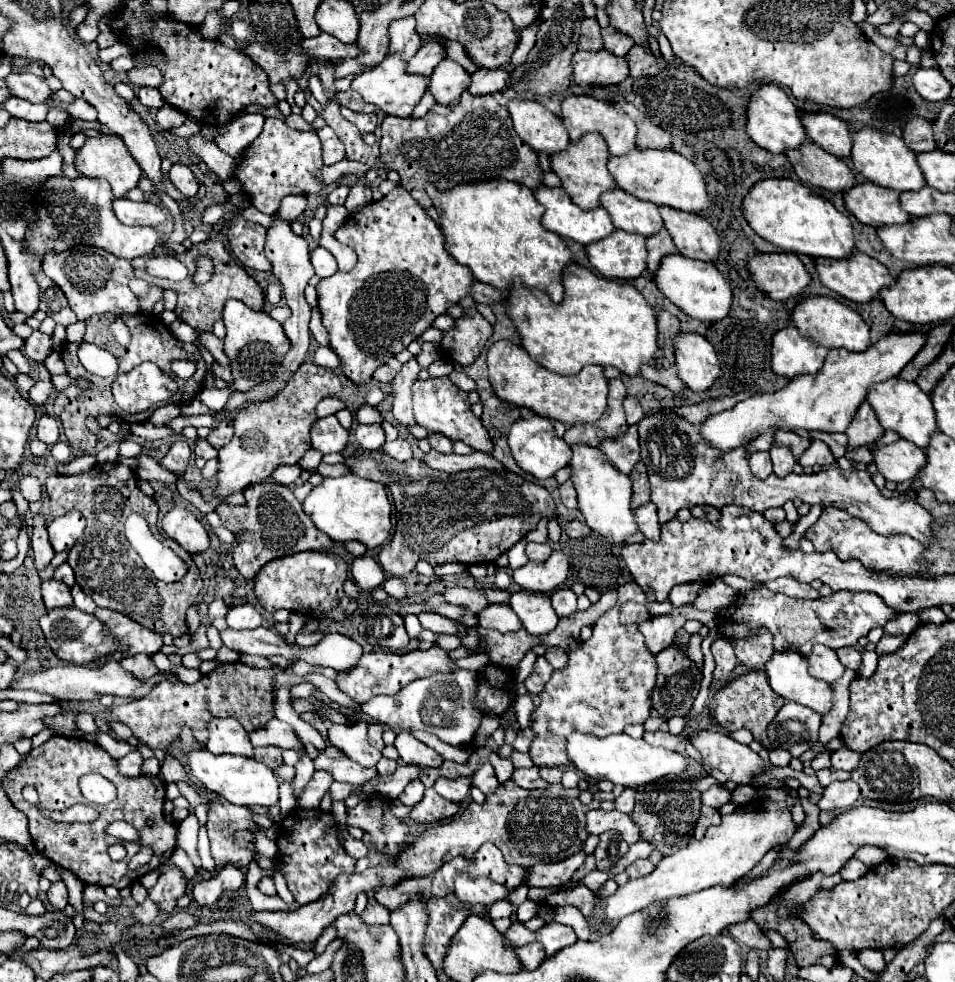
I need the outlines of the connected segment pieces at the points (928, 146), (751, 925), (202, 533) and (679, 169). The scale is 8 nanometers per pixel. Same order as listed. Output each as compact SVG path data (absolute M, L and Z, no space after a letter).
M916 117L904 125L902 139L904 139L906 147L914 153L924 153L924 151L936 149L936 141L932 135L932 123L922 117Z
M748 919L744 925L732 925L732 927L728 927L728 931L730 931L732 939L748 945L750 949L768 951L772 947L770 941L768 941L768 937L764 937L762 929L752 919Z
M174 507L164 515L162 531L190 555L204 553L210 545L208 529L196 519L192 511L184 507Z
M632 149L630 153L620 155L620 157L610 155L608 171L622 191L626 191L642 201L650 201L654 205L668 205L672 209L680 209L680 211L688 211L688 213L700 213L700 211L708 209L708 205L710 205L708 195L706 195L704 177L700 175L700 171L692 165L692 161L686 161L686 157L682 157L670 149L668 151Z

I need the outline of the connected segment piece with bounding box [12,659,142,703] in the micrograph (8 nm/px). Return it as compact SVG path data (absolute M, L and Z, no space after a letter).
M106 661L104 665L94 665L94 667L76 667L76 665L64 665L64 667L54 667L46 669L42 673L26 675L18 681L12 683L14 689L34 689L40 693L48 693L60 701L94 701L100 699L102 695L118 695L118 697L132 697L132 693L140 687L140 679L128 673L118 661Z

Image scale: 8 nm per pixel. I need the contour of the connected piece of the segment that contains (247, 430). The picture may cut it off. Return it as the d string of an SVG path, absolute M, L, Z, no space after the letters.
M302 363L296 371L296 377L292 377L288 389L284 389L280 397L264 401L264 405L246 405L240 409L240 413L234 415L232 441L218 449L220 471L216 475L216 497L226 499L228 495L246 489L246 485L252 485L258 479L270 479L274 469L280 465L296 465L310 449L310 427L318 419L316 405L324 397L340 395L340 391L342 385L338 375L314 363Z

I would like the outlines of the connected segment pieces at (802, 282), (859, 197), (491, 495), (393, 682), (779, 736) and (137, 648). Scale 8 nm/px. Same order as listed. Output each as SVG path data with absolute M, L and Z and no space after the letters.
M758 253L748 259L746 269L756 287L774 301L800 297L810 283L810 273L792 253Z
M870 181L858 183L844 191L844 205L860 223L870 227L910 221L908 213L900 209L898 193Z
M382 449L354 451L344 465L358 477L380 481L392 495L396 507L396 531L388 547L380 551L380 565L386 575L404 577L420 559L432 567L442 563L492 563L518 543L528 531L536 529L544 517L554 517L550 493L522 479L512 471L504 473L406 473L406 463L398 463Z
M432 647L428 651L412 651L412 653L390 653L390 651L378 651L378 653L364 653L358 661L356 667L352 667L346 673L338 673L336 675L336 685L342 693L346 693L352 701L356 703L366 703L376 695L394 695L398 693L404 685L422 679L422 677L430 677L432 673L448 673L454 671L456 665L454 661L448 657L448 651L440 649L440 647Z
M788 701L768 727L768 737L776 749L786 749L792 757L800 757L816 743L820 723L820 713Z
M96 607L94 615L98 619L102 619L104 625L108 625L108 629L112 631L112 635L116 635L120 639L120 651L126 657L132 657L138 653L154 655L162 647L162 637L158 633L144 629L140 623L132 621L130 617L126 617L122 613Z

